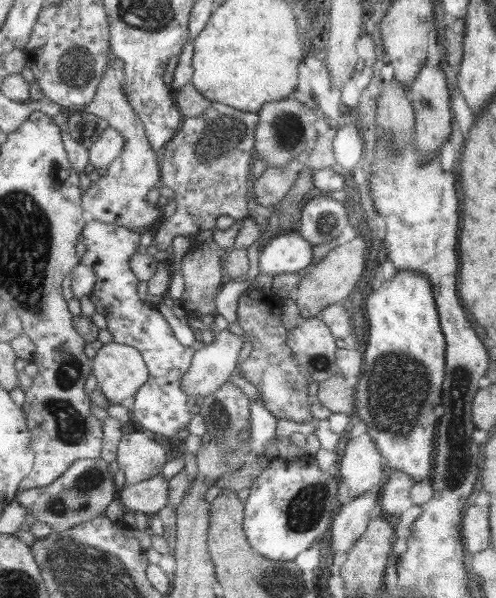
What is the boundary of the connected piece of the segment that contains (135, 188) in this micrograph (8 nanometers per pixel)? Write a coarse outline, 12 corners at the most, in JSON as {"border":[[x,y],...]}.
{"border":[[111,52],[91,104],[123,137],[81,196],[87,217],[131,229],[163,219],[146,197],[160,154],[127,103]]}

